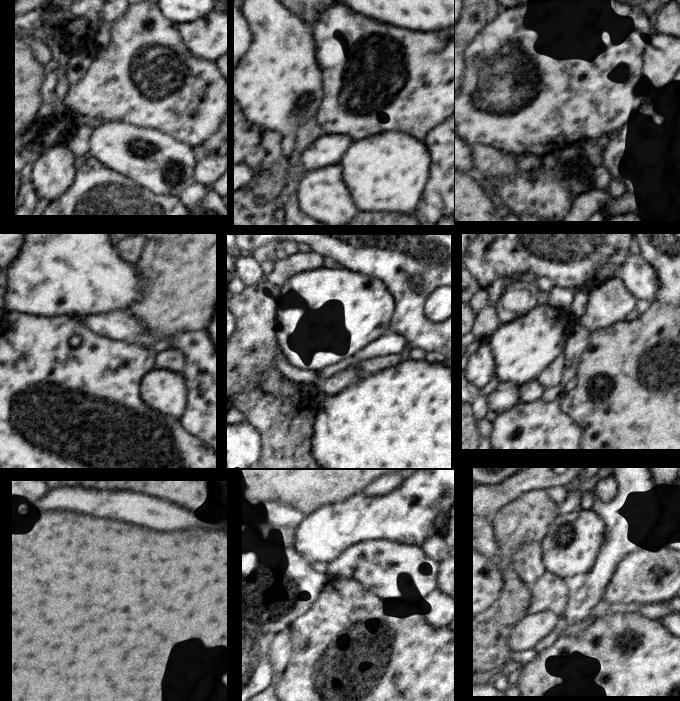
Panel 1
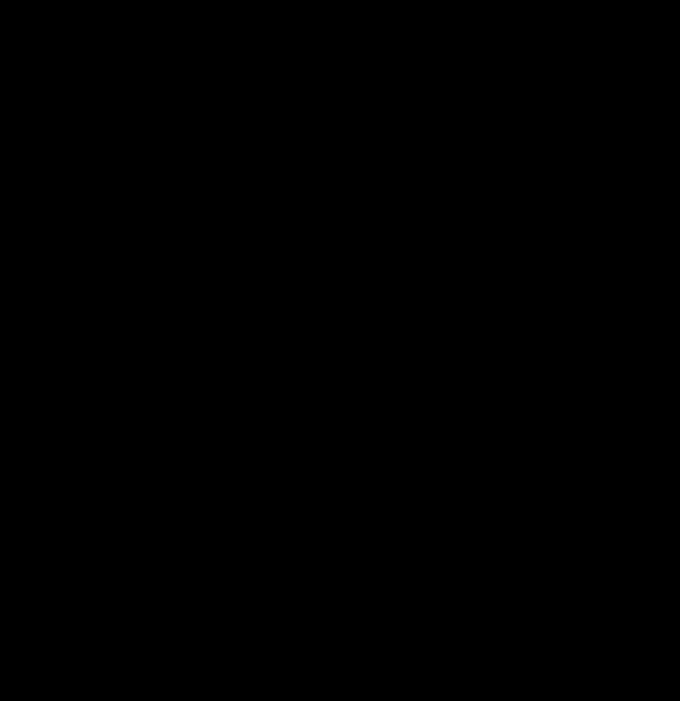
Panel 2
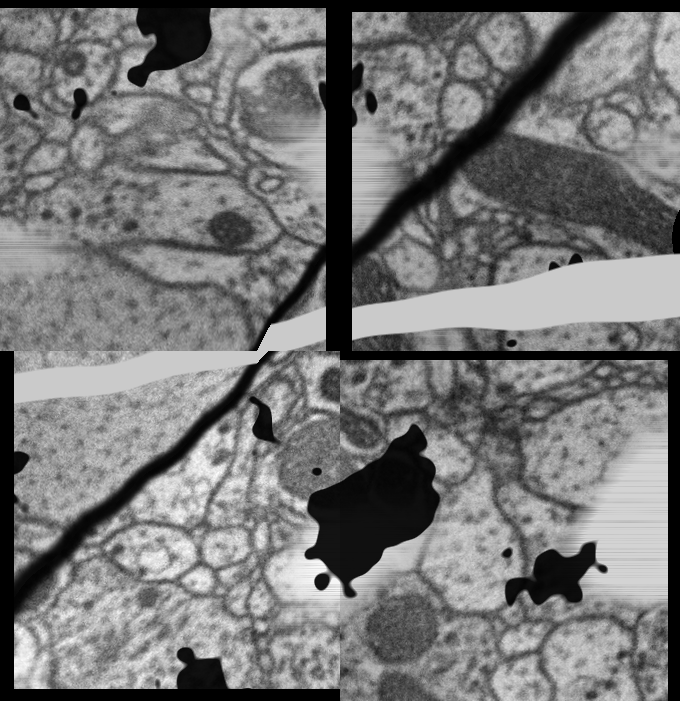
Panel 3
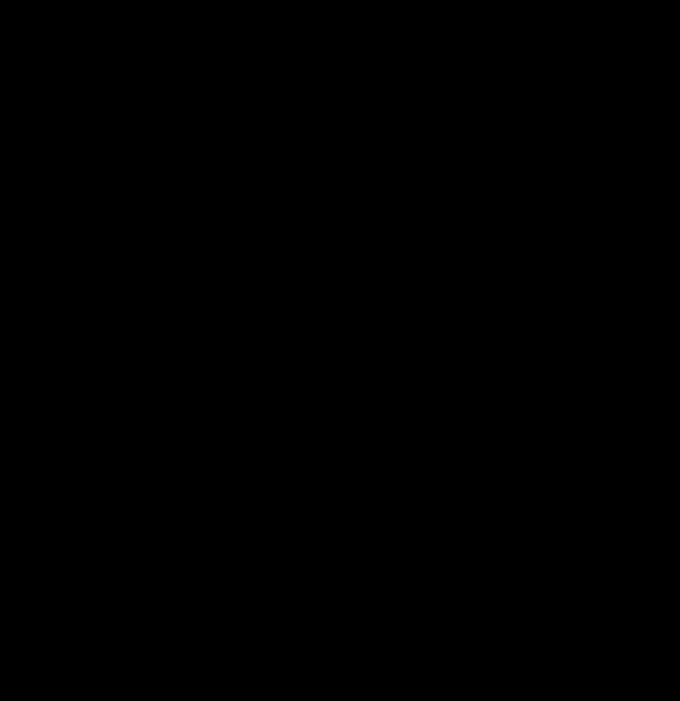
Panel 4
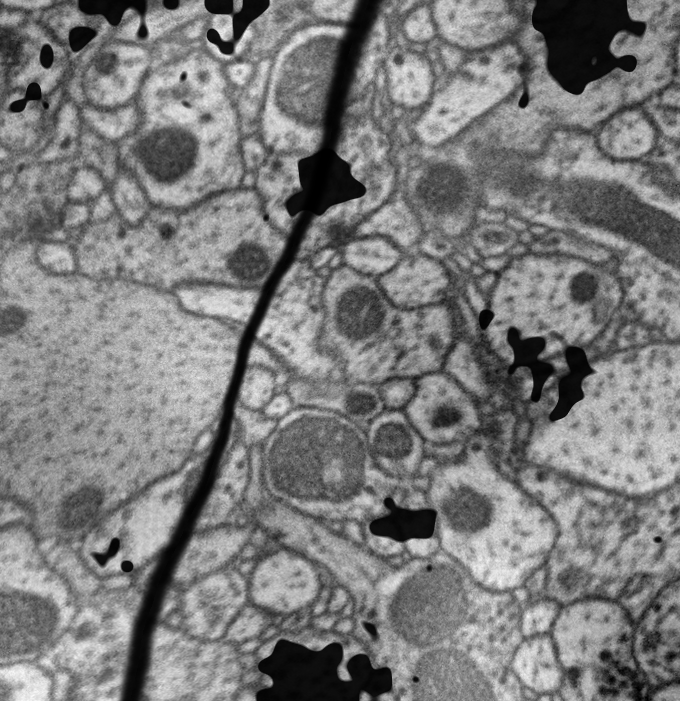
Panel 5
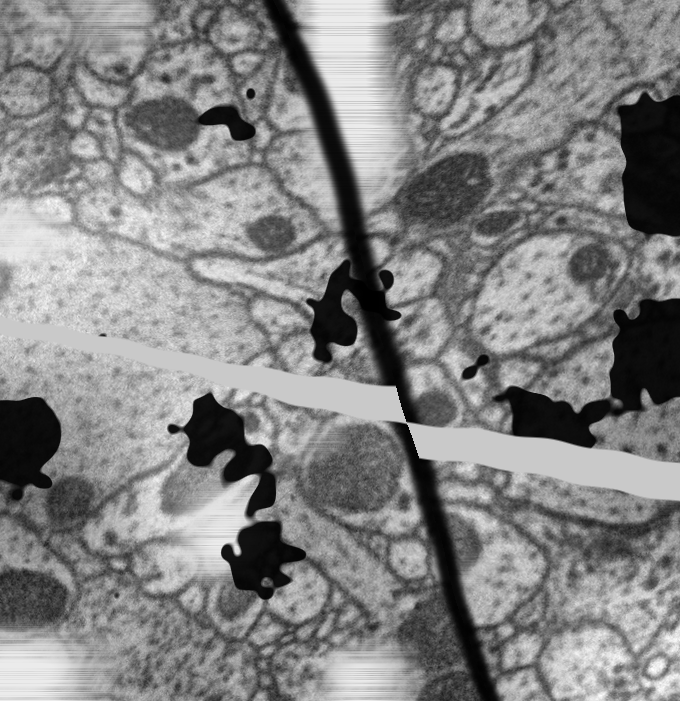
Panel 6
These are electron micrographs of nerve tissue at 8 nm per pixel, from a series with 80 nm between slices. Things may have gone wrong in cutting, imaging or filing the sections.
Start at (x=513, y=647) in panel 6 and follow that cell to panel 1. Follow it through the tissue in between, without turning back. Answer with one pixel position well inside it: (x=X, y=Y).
(x=326, y=151)

